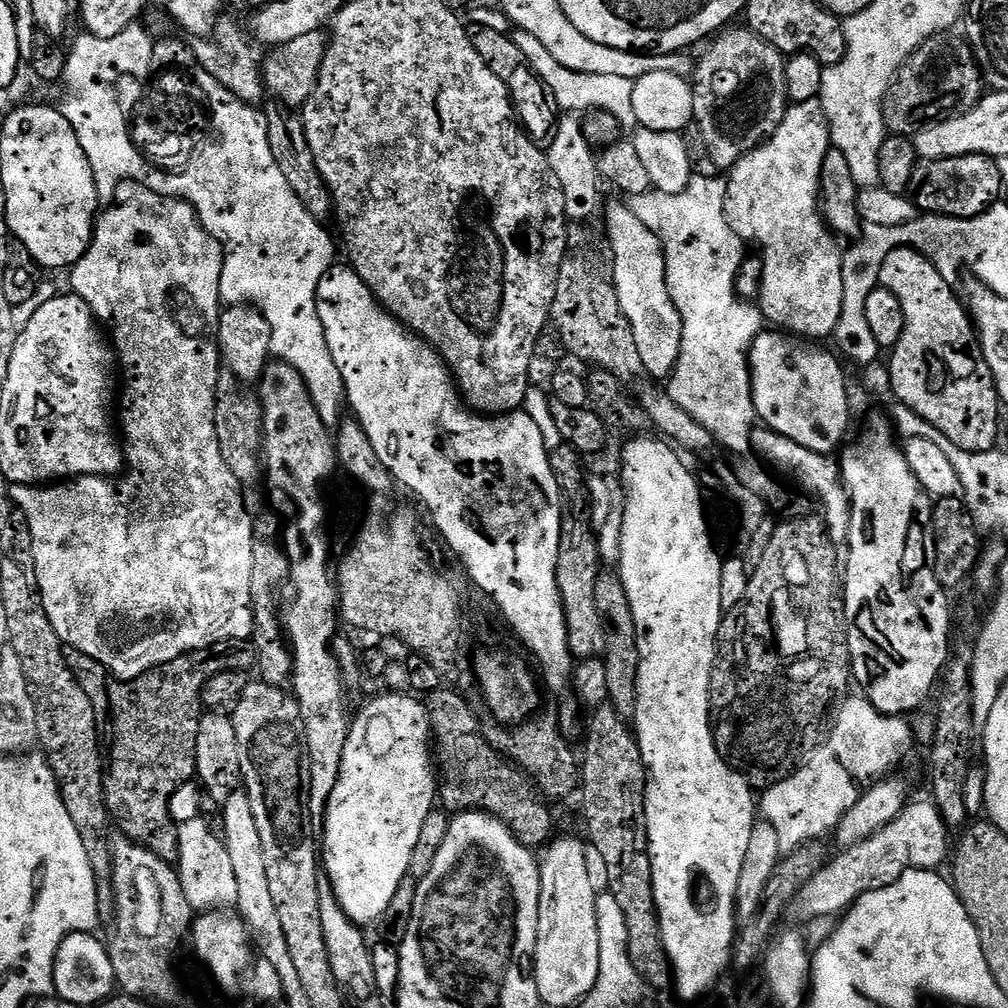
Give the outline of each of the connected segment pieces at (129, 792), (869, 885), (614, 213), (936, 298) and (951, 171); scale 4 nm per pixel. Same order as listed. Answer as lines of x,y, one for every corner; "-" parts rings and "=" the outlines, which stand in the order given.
251,639
223,640
205,648
182,654
165,664
157,664
133,680
118,680
94,658
70,647
64,648
65,662
93,702
97,718
97,730
106,753
104,773
104,798
108,815
121,828
123,835
146,850
158,854
158,858
175,861
178,854
178,825
168,809
168,799
196,774
198,750
198,726
200,716
196,708
200,704
200,691
214,674
244,672
256,668
256,650
=
931,802
925,804
925,808
905,807
900,816
894,818
894,822
890,822
882,830
854,846
843,849
839,853
841,856
833,855
823,870
801,888
794,901
794,908
804,916
828,916
831,912
840,911
843,913
855,904
857,896
866,891
873,892
890,886
911,868
939,869
939,864
944,859
947,861
950,856
950,829
944,823
936,805
=
624,203
612,204
607,208
608,205
602,212
602,228
610,249
612,273
622,314
630,322
630,330
634,330
634,343
638,345
638,355
642,358
645,373
649,377
671,377
682,350
682,318
666,286
664,251
650,226
646,226
646,222
634,214
631,206
=
896,248
892,253
887,254
885,260
882,262
882,270
880,271
879,287
889,288
893,294
898,298
898,302
902,302
902,310
906,314
906,326
902,330
902,338
896,347
891,349
890,363
888,364
888,370
890,378
892,379
892,393
899,403
909,407
914,414
920,415
926,421
930,422
931,426
937,427
950,440
954,442
955,446
960,447
964,451
972,452
986,452
997,447
998,442
996,439
1000,436
1000,411
1002,411
1002,405
1000,402
1000,395
996,392
996,383
992,377
992,371
988,368
988,363
984,361
984,351
980,349
980,341
978,339
978,333
970,319
970,313
960,300
956,297
956,292
951,283
948,283
946,278
935,268
935,266
920,252
917,252
913,248
=
945,156
943,160
924,160
917,163
914,178
910,182
907,195
921,213
952,216
958,219
972,219
982,215
993,204
1001,199
1000,192
1004,188
1000,176
999,163
990,156

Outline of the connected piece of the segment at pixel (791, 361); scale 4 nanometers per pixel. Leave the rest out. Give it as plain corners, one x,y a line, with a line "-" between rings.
765,330
753,342
748,362
759,423
810,450
832,454
848,432
847,379
839,362
820,347
780,330

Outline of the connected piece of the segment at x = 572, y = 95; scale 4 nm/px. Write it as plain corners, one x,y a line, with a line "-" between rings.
531,30
517,31
514,39
518,50
522,50
524,59
528,61
528,65
544,81
552,99
556,102
557,109
601,108
614,114
624,130
637,127
636,115
634,114
633,77
619,76
618,74
584,74
570,70
566,66
562,66
562,62
558,62
558,58
554,58
554,54
550,54
550,50
546,50
546,46
542,46
542,42
538,42
538,38
534,38

